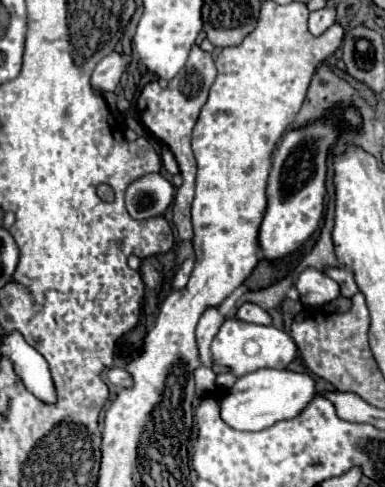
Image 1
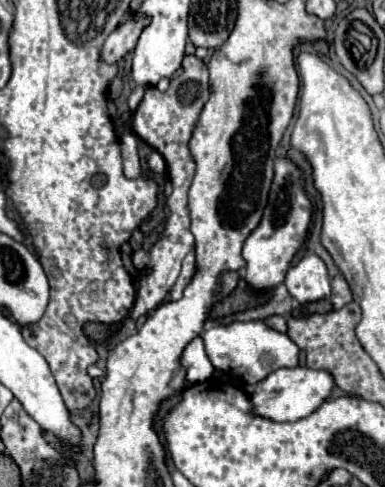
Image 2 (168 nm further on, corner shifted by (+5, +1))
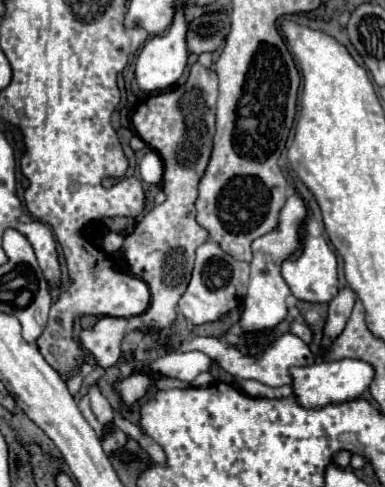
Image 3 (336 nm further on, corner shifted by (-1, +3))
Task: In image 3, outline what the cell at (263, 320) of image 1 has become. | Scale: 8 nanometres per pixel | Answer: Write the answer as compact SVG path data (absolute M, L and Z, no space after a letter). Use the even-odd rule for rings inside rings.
M294 320L294 322L290 324L290 332L296 334L298 338L302 338L306 344L312 340L312 332L310 332L310 328L308 328L304 322L296 322L296 320Z

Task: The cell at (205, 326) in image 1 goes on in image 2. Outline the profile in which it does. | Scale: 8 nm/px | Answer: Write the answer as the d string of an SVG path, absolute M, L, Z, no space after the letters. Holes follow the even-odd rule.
M194 338L182 352L180 356L180 364L184 366L186 370L186 380L190 384L196 384L196 382L202 382L202 380L208 380L214 372L212 368L212 362L208 360L206 352L204 352L204 344L200 338Z

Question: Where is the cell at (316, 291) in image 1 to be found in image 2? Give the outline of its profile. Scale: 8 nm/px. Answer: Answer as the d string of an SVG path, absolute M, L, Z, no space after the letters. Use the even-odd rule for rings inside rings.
M308 252L296 266L288 268L284 284L290 296L300 304L330 296L330 276L326 264L314 252Z

